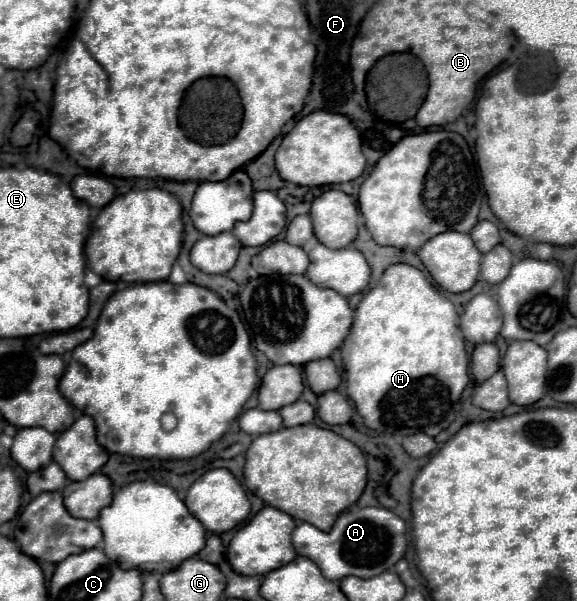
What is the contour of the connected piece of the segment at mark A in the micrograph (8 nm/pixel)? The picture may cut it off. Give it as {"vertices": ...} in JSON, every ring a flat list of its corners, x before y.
{"vertices":[[360,508,342,512,330,532,322,532,308,522,300,522,292,532,292,544,298,556,310,558,328,576,328,580,342,580,344,576,372,578,390,570,404,554,404,522,386,508]]}

